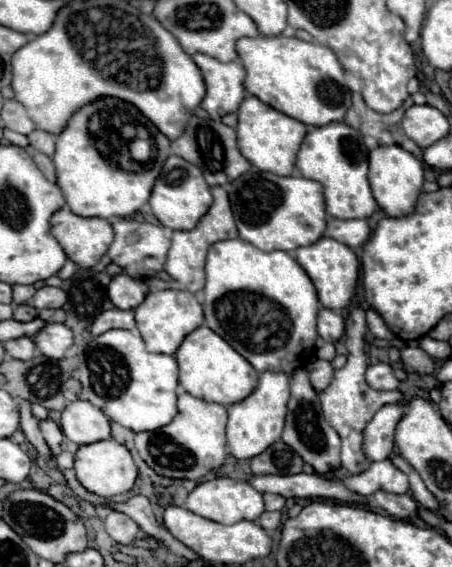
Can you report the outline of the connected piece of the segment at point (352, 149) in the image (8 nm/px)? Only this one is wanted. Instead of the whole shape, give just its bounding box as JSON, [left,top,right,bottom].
[296,122,376,220]

